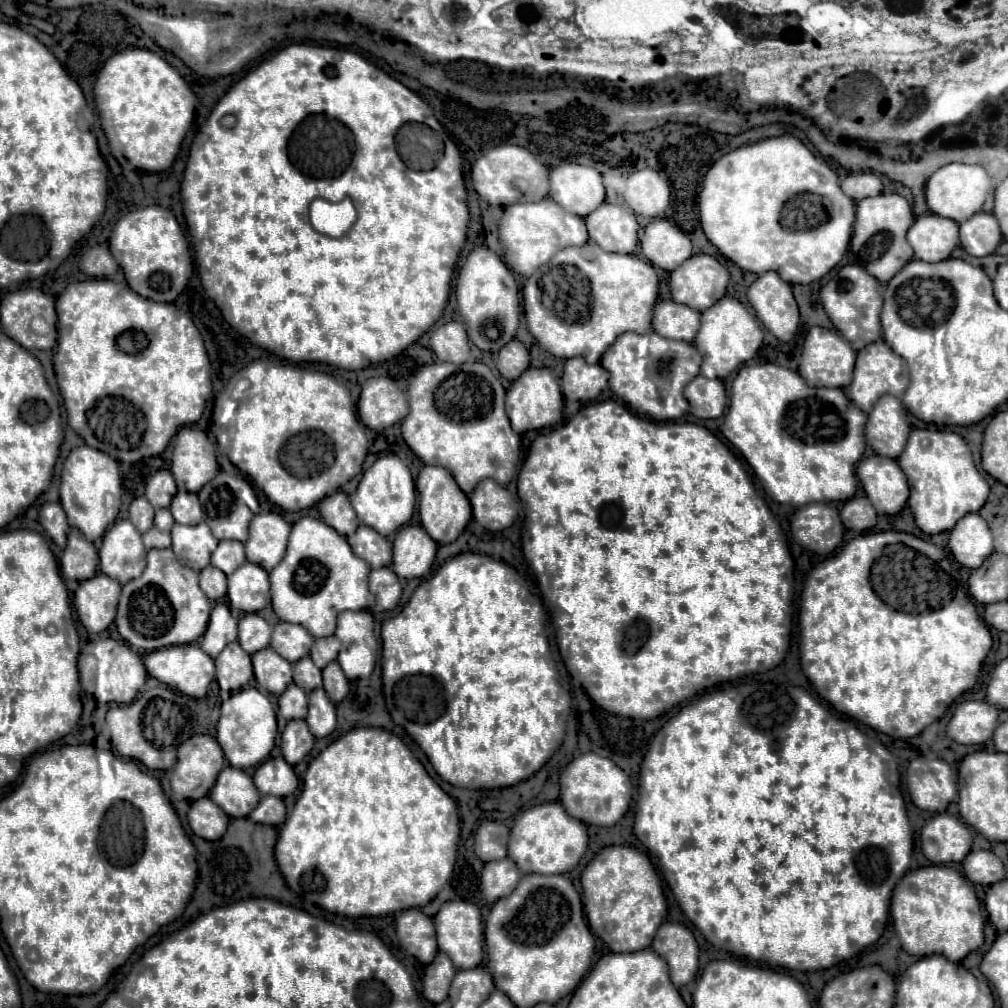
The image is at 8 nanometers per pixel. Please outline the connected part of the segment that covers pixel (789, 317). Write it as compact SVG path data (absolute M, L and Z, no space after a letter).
M775 271L759 275L747 291L747 299L759 321L779 339L789 341L799 325L799 311L791 285Z

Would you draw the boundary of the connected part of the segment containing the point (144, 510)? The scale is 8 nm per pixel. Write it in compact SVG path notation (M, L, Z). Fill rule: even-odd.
M145 497L133 499L129 507L129 521L137 527L139 533L145 533L149 531L149 527L153 527L153 515L155 515L155 509L149 505Z

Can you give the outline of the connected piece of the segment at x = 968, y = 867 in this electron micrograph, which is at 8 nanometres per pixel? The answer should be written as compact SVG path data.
M971 851L963 861L963 869L967 879L979 885L993 885L1005 877L1001 859L991 851Z

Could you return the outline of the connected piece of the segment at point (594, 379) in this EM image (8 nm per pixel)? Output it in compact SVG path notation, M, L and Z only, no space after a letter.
M581 357L565 361L561 391L567 401L593 401L607 387L609 373L601 365L589 365Z

